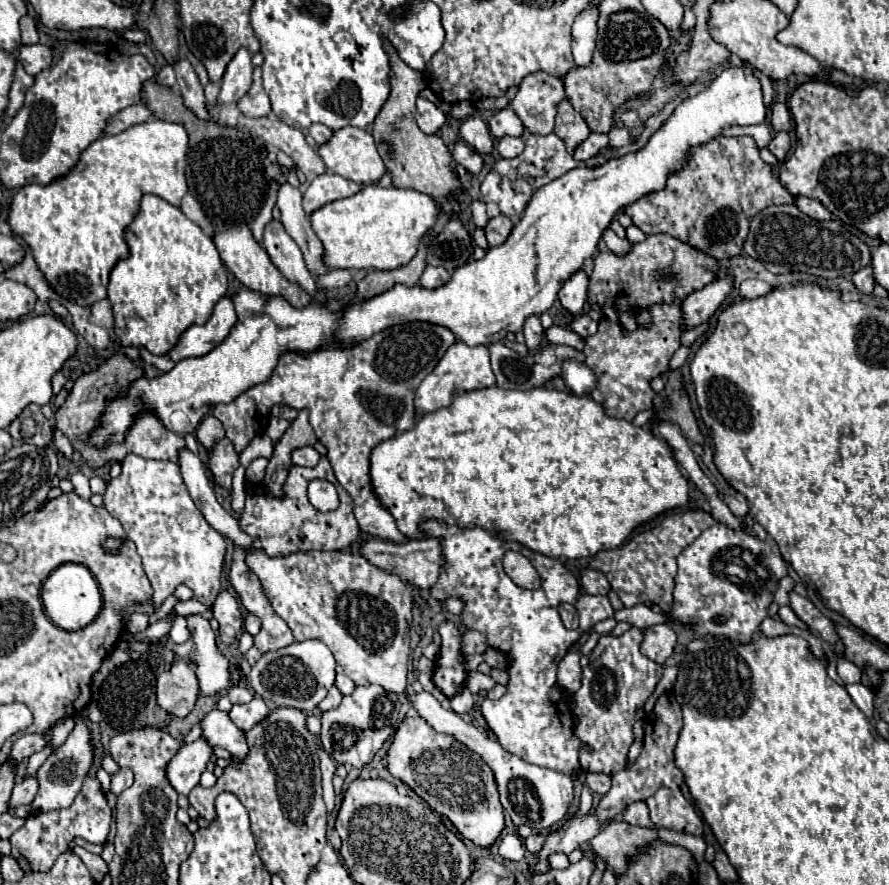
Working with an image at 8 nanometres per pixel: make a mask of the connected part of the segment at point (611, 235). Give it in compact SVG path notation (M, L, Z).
M605 230L603 232L603 242L605 242L605 246L611 250L611 252L615 252L617 256L621 256L621 254L625 254L627 250L629 250L629 242L627 240L623 240L623 238L619 238L613 230Z

